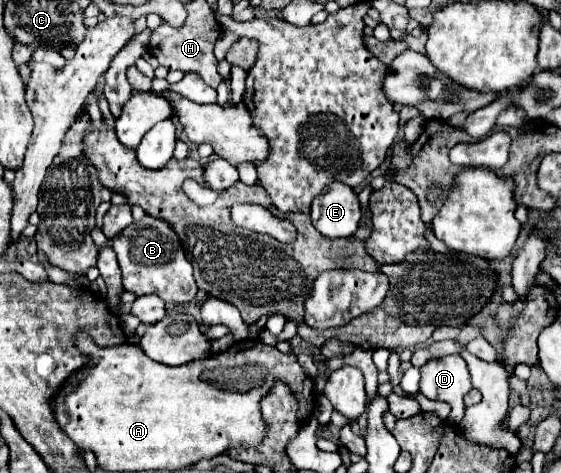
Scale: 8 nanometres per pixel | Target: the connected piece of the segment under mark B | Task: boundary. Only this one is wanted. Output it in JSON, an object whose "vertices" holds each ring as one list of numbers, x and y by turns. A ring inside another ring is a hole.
{"vertices":[[145,215,141,221,131,223,125,227,113,241,113,251,117,253,119,267,123,271,123,287,125,291,141,295,157,295,163,301,173,301,185,305,195,299,197,285,193,279,193,269,185,259,185,251,173,229,163,221]]}

